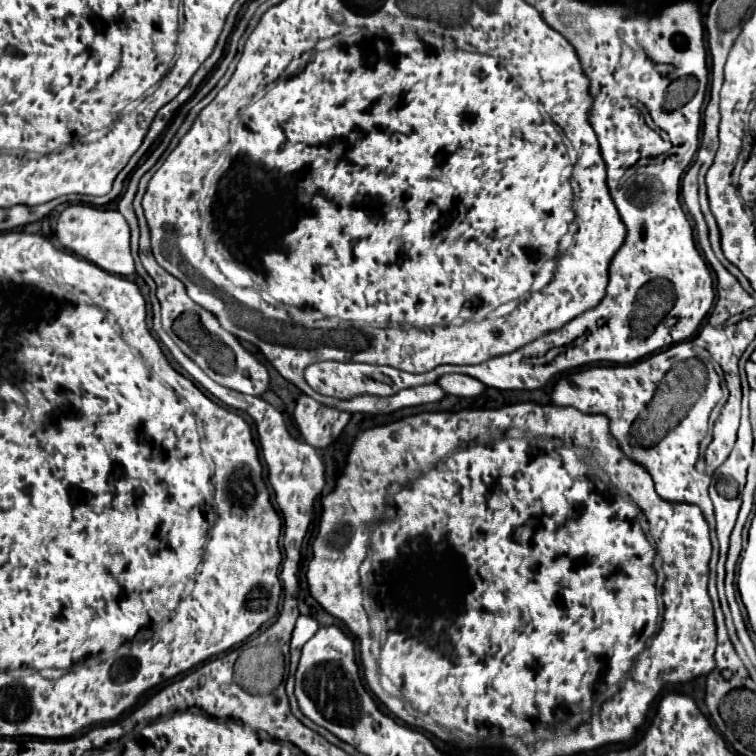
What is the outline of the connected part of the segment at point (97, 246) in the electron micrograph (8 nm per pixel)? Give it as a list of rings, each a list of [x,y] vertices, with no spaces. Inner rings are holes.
[[[88,204],[68,206],[58,218],[56,236],[64,248],[110,274],[128,276],[134,272],[134,258],[130,254],[130,228],[118,210],[98,210]]]

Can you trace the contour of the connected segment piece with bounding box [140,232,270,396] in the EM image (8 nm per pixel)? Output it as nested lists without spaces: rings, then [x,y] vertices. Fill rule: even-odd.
[[[146,232],[146,238],[140,238],[140,260],[146,268],[146,272],[154,278],[154,282],[158,286],[156,296],[162,306],[162,326],[170,334],[170,338],[214,382],[228,386],[236,392],[262,396],[270,388],[268,368],[252,352],[248,352],[234,334],[224,330],[220,326],[220,322],[216,322],[214,314],[208,314],[208,310],[204,310],[202,306],[196,306],[196,302],[192,302],[192,298],[188,298],[184,284],[178,278],[172,278],[172,274],[168,274],[166,270],[160,270],[160,266],[156,266],[156,260],[152,258],[152,252],[148,250],[148,246],[150,246],[150,242],[148,242],[148,232]]]

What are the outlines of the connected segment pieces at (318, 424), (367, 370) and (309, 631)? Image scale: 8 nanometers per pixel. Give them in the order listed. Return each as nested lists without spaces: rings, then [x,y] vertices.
[[[300,394],[294,410],[294,420],[298,424],[300,434],[310,446],[328,448],[346,428],[350,414],[324,406],[308,394]]]
[[[316,362],[304,371],[305,380],[320,394],[352,398],[356,394],[382,396],[382,366],[358,362]]]
[[[300,616],[298,622],[296,622],[296,628],[292,632],[292,672],[296,670],[298,666],[298,660],[300,660],[300,650],[302,646],[316,634],[318,630],[318,622],[312,618],[312,616]]]

